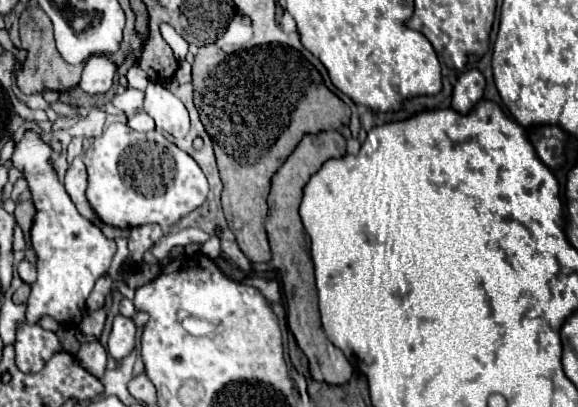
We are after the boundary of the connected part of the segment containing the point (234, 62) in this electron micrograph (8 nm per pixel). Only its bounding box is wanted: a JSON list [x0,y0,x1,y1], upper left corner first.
[192,45,350,263]

